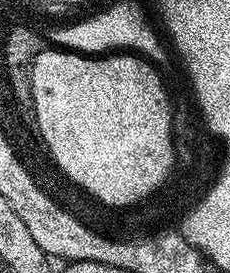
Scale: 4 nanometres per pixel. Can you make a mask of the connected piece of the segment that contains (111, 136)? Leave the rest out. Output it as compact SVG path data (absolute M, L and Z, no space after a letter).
M45 49L34 58L30 65L30 81L32 85L32 101L35 103L36 118L41 120L43 139L50 139L52 153L58 155L58 164L65 165L84 186L90 187L91 193L102 195L109 202L129 201L132 197L143 194L146 190L156 187L160 177L166 174L170 164L170 138L175 134L174 123L170 120L170 99L166 91L158 87L158 75L150 71L151 64L145 58L134 53L106 53L101 57L89 54L78 54L69 49Z

